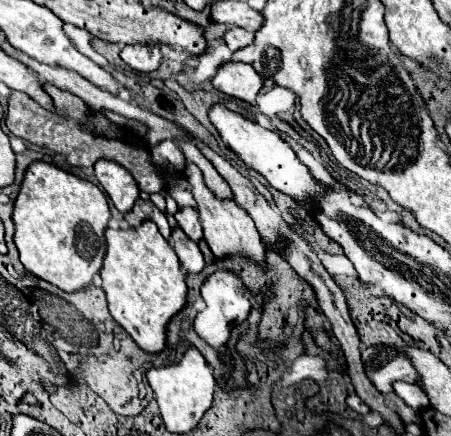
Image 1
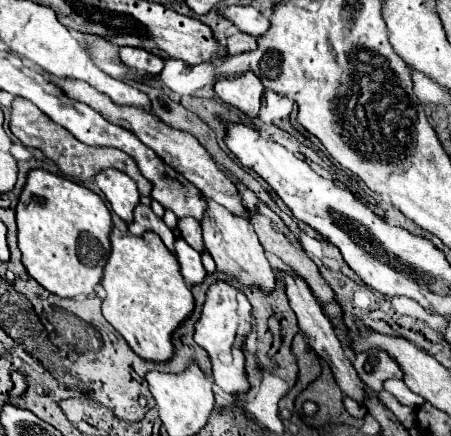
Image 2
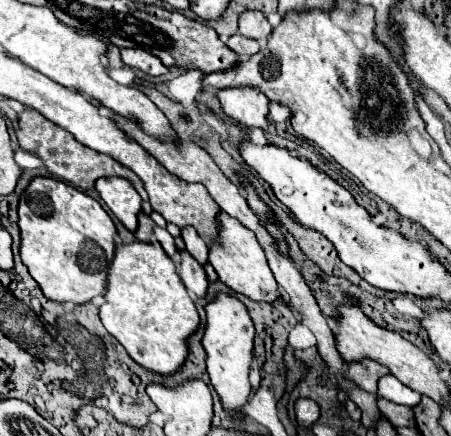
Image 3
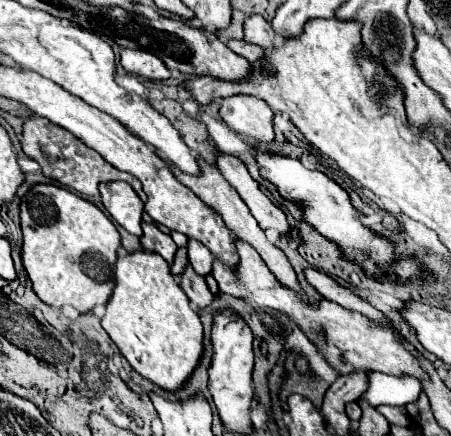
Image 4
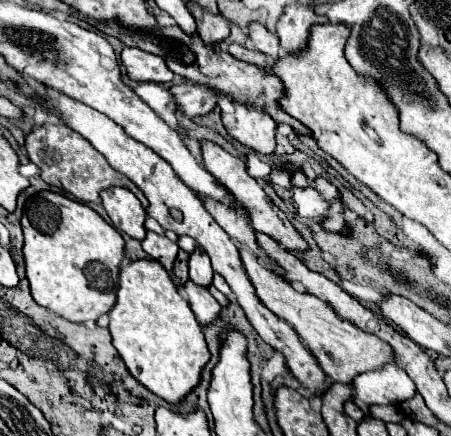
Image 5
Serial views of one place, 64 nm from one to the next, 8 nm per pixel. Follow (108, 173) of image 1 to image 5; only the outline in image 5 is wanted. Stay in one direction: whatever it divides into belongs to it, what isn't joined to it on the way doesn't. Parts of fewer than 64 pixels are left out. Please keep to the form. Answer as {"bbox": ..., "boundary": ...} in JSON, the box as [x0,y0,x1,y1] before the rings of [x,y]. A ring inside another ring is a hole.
{"bbox":[102,188,146,240],"boundary":[[[108,188],[102,192],[102,206],[116,230],[128,234],[134,240],[144,240],[146,210],[132,192],[124,188]]]}

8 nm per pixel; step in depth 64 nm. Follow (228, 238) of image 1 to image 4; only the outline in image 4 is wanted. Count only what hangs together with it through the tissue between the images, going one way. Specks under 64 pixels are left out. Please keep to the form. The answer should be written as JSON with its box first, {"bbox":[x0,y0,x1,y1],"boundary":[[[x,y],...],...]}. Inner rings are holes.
{"bbox":[212,240,424,380],"boundary":[[[234,240],[234,242],[240,256],[236,272],[228,272],[222,264],[214,262],[212,276],[216,278],[220,292],[246,298],[253,305],[272,308],[278,314],[288,316],[310,338],[316,350],[340,376],[364,372],[364,370],[378,370],[378,372],[410,374],[418,380],[424,378],[420,364],[416,364],[416,358],[402,348],[402,344],[392,336],[390,330],[380,328],[370,320],[364,320],[364,316],[358,316],[356,312],[344,312],[344,308],[340,308],[338,304],[332,304],[330,300],[320,300],[318,304],[312,304],[304,300],[304,296],[296,296],[292,288],[280,284],[280,280],[276,280],[272,272],[268,272],[268,266],[264,264],[264,260],[260,260],[260,256],[250,244],[242,244],[240,240]]]}

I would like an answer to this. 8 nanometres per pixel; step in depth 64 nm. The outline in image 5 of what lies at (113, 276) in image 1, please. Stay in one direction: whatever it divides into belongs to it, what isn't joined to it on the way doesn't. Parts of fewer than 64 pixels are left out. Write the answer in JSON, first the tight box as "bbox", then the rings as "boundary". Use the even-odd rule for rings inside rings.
{"bbox":[108,260,210,404],"boundary":[[[126,260],[120,270],[116,296],[116,306],[108,314],[110,334],[128,372],[164,402],[180,404],[200,384],[202,370],[210,360],[194,312],[156,260]]]}

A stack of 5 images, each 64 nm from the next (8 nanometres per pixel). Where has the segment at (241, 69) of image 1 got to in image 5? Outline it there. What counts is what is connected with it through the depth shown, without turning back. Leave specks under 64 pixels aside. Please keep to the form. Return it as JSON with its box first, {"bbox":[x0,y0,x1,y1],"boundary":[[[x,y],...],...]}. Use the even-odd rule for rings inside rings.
{"bbox":[222,104,276,156],"boundary":[[[244,104],[234,106],[236,110],[232,114],[222,114],[222,122],[228,134],[242,146],[258,154],[264,156],[276,154],[276,142],[274,142],[276,122],[256,108],[248,108]]]}

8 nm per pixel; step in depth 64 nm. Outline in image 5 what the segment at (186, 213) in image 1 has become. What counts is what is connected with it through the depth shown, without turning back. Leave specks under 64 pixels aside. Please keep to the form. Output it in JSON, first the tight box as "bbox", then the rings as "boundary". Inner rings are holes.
{"bbox":[190,248,212,286],"boundary":[[[198,248],[194,254],[190,254],[190,280],[196,286],[212,286],[212,266],[208,262],[208,256],[204,256],[204,252]]]}

